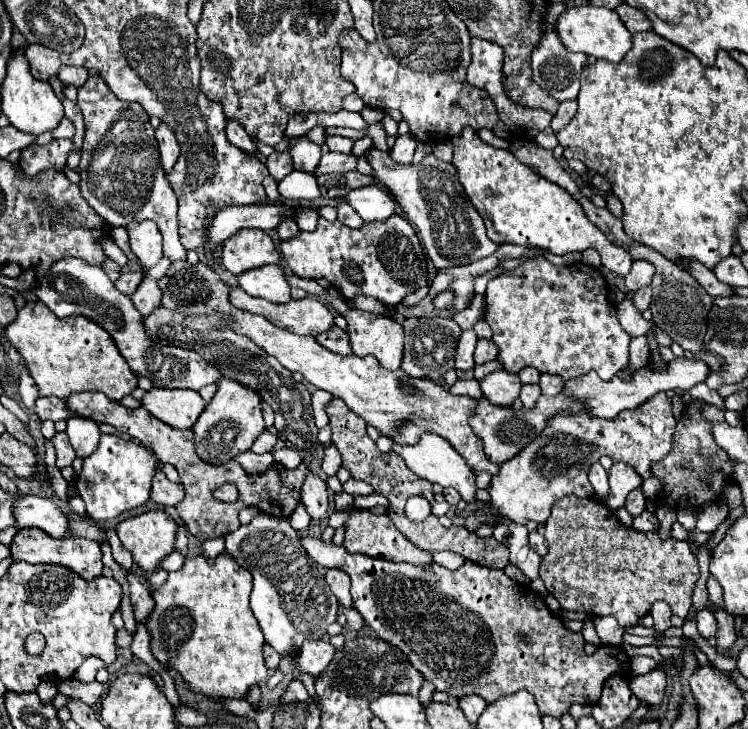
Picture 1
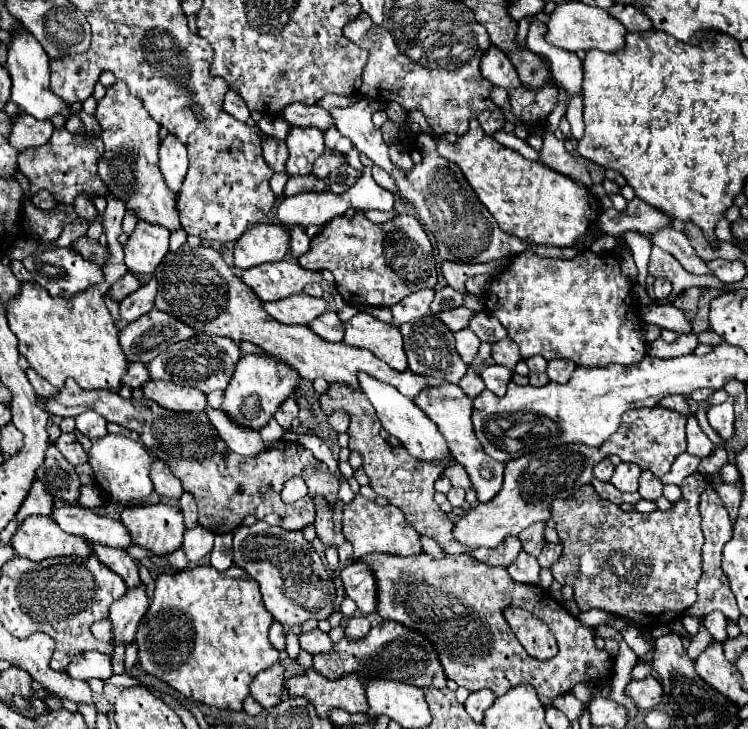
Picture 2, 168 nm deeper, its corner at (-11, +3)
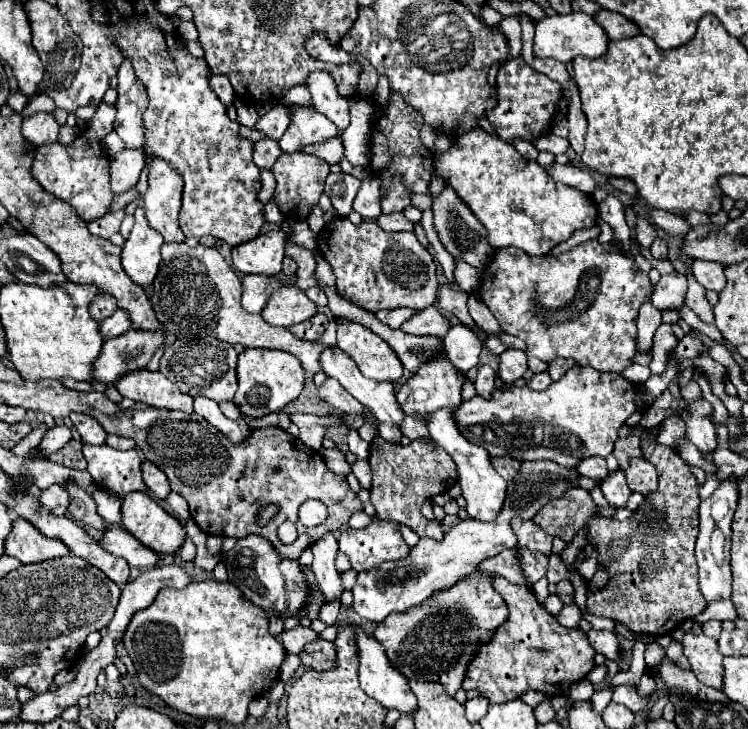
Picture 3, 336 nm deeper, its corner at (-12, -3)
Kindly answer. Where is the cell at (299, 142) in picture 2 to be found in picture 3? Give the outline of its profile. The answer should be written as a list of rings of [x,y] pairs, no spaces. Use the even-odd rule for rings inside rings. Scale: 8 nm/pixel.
[[[292,106],[292,126],[280,138],[280,148],[284,152],[302,152],[308,144],[318,144],[326,138],[338,136],[340,130],[324,118],[324,114],[316,112],[316,108]]]

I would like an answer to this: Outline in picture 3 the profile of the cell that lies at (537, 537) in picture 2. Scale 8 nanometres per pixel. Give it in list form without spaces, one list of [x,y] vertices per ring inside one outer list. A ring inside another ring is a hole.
[[[514,520],[512,522],[512,530],[518,538],[518,546],[520,548],[528,548],[532,552],[542,552],[546,556],[550,556],[552,552],[552,536],[546,534],[536,522],[532,520]]]

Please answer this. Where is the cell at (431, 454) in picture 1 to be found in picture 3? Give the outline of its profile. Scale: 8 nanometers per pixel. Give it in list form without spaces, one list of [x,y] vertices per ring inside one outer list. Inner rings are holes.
[[[338,348],[326,350],[320,356],[326,376],[336,378],[360,404],[364,404],[380,422],[392,422],[396,426],[404,420],[404,410],[396,400],[392,382],[376,382],[362,376],[358,366]]]

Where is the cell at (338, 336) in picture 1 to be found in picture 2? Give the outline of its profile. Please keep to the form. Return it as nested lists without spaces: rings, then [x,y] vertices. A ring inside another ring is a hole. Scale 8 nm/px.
[[[327,310],[323,316],[317,316],[309,328],[327,342],[341,342],[343,340],[343,330],[345,330],[343,322],[331,310]]]

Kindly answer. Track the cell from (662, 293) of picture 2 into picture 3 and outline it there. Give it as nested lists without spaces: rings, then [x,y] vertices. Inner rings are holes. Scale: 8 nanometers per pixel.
[[[666,274],[660,278],[660,282],[654,286],[652,292],[652,304],[660,310],[676,308],[684,304],[686,296],[686,278],[684,274]]]

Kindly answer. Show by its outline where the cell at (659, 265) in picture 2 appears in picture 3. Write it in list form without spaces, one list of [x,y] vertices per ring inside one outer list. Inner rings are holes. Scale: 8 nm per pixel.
[[[656,238],[656,242],[650,246],[650,252],[656,260],[668,260],[668,248],[664,238]]]

